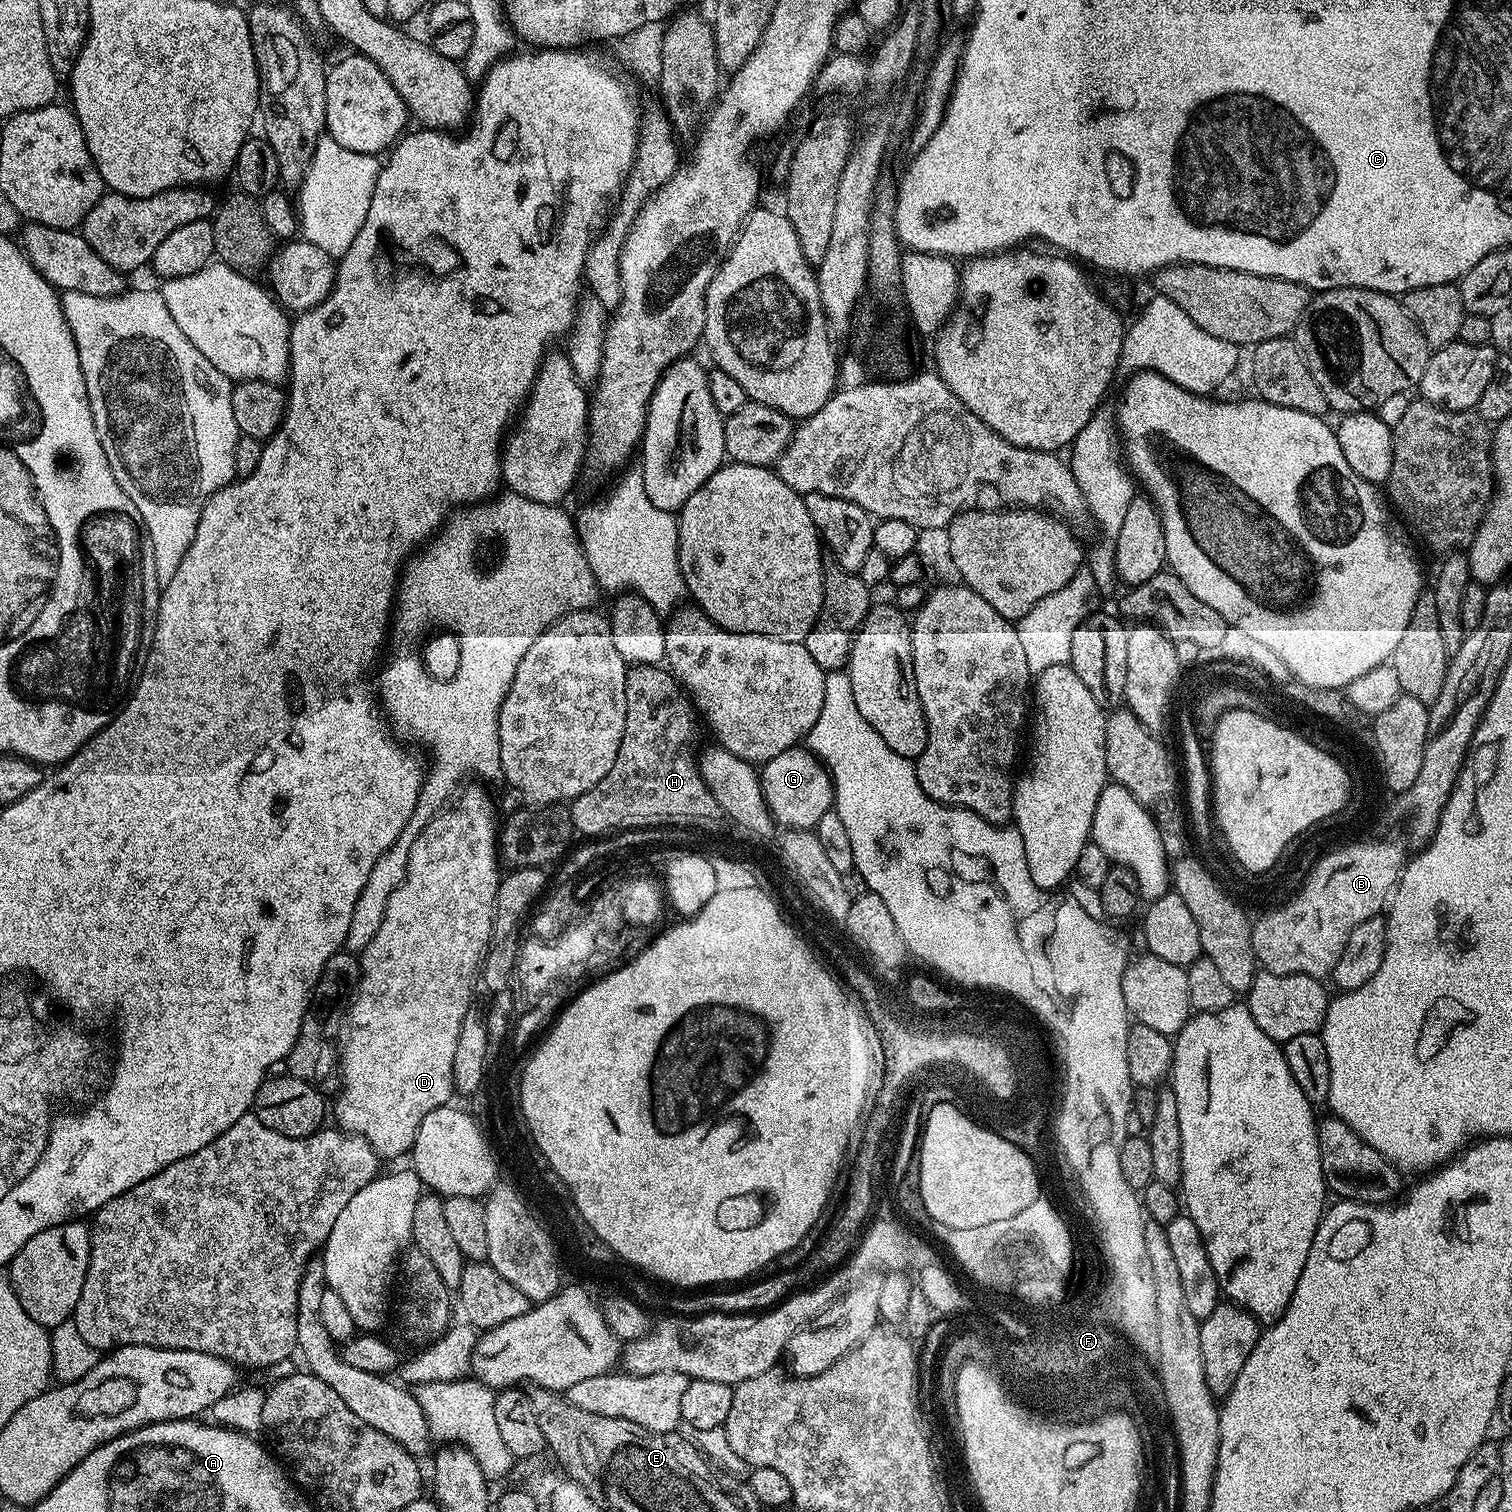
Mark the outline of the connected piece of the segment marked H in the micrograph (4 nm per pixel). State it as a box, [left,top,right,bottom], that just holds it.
[570,664,716,838]

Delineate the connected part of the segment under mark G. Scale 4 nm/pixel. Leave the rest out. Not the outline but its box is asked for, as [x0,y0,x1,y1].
[759,746,834,830]

